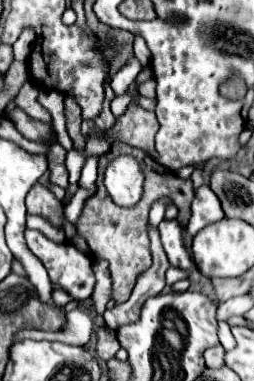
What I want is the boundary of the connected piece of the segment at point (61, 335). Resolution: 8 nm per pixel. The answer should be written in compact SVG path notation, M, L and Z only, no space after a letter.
M78 307L70 313L66 313L66 325L64 329L60 331L38 331L38 329L24 329L16 335L16 341L22 341L22 339L36 339L36 341L62 341L62 343L68 343L68 345L86 345L90 341L90 335L92 335L92 313L94 309L84 309L84 307Z

